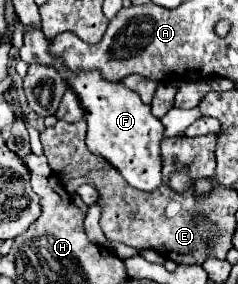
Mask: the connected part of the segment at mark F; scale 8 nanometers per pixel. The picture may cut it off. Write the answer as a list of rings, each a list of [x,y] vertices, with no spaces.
[[[30,30],[24,34],[24,46],[20,48],[20,58],[28,64],[42,62],[54,66],[68,80],[70,88],[76,92],[86,112],[86,122],[88,122],[86,144],[90,152],[106,158],[112,166],[116,166],[122,172],[124,180],[138,190],[152,192],[162,184],[160,144],[164,140],[164,126],[156,116],[152,116],[148,104],[144,104],[132,90],[124,88],[122,84],[106,82],[98,72],[88,72],[88,74],[68,72],[60,60],[50,56],[48,38],[42,34],[42,30]]]

